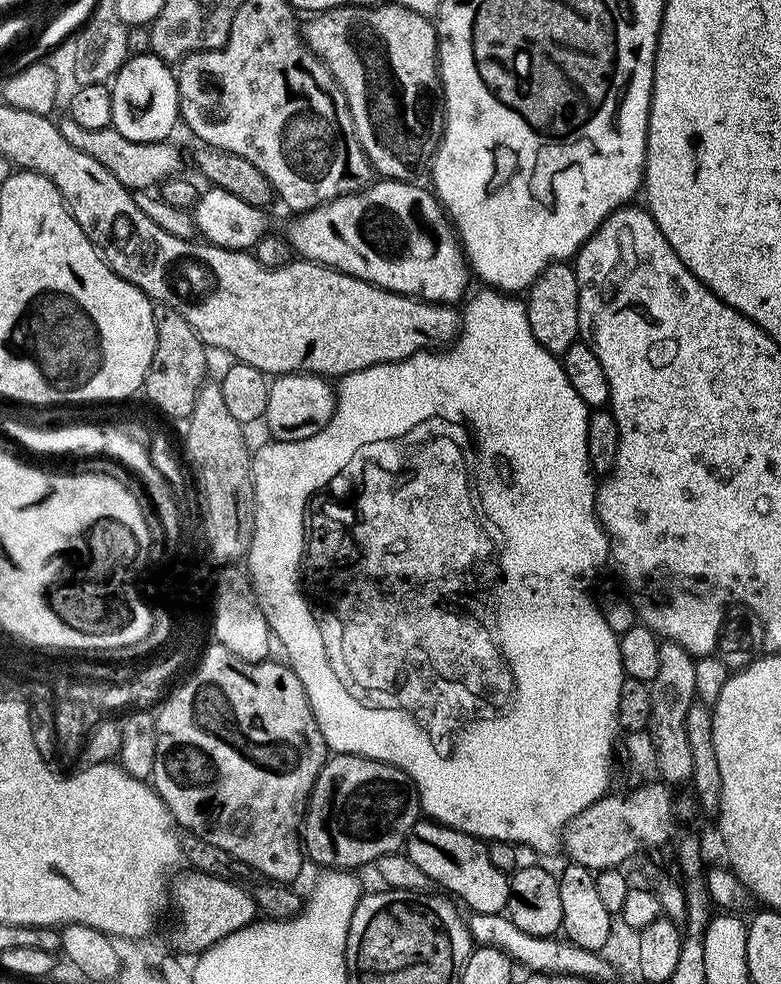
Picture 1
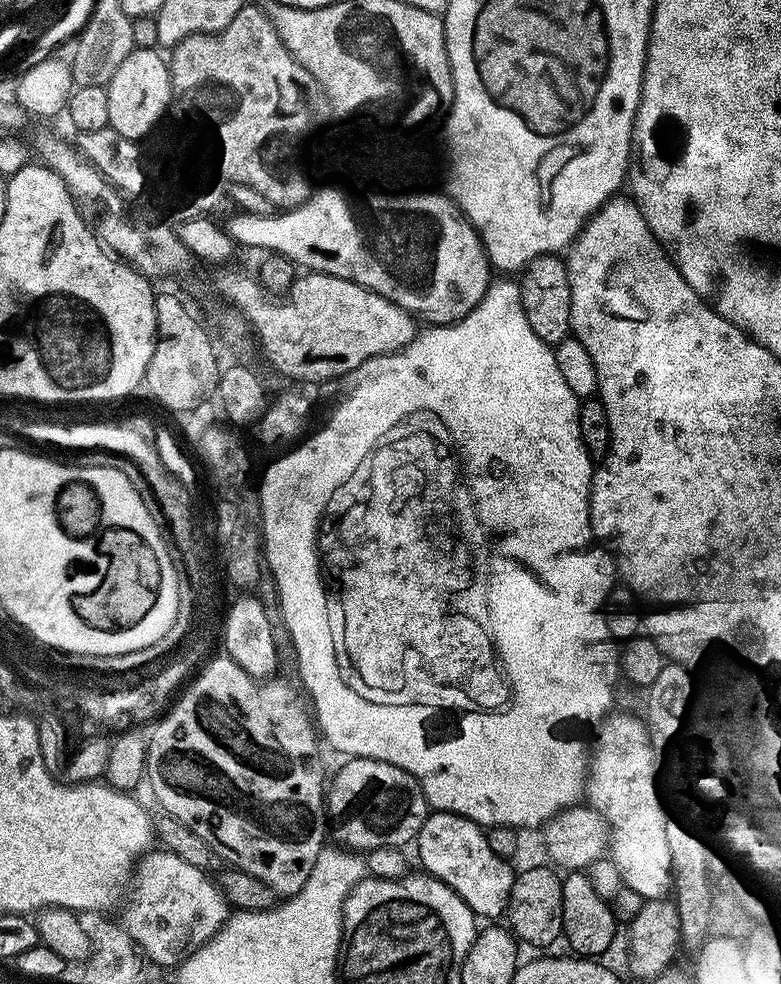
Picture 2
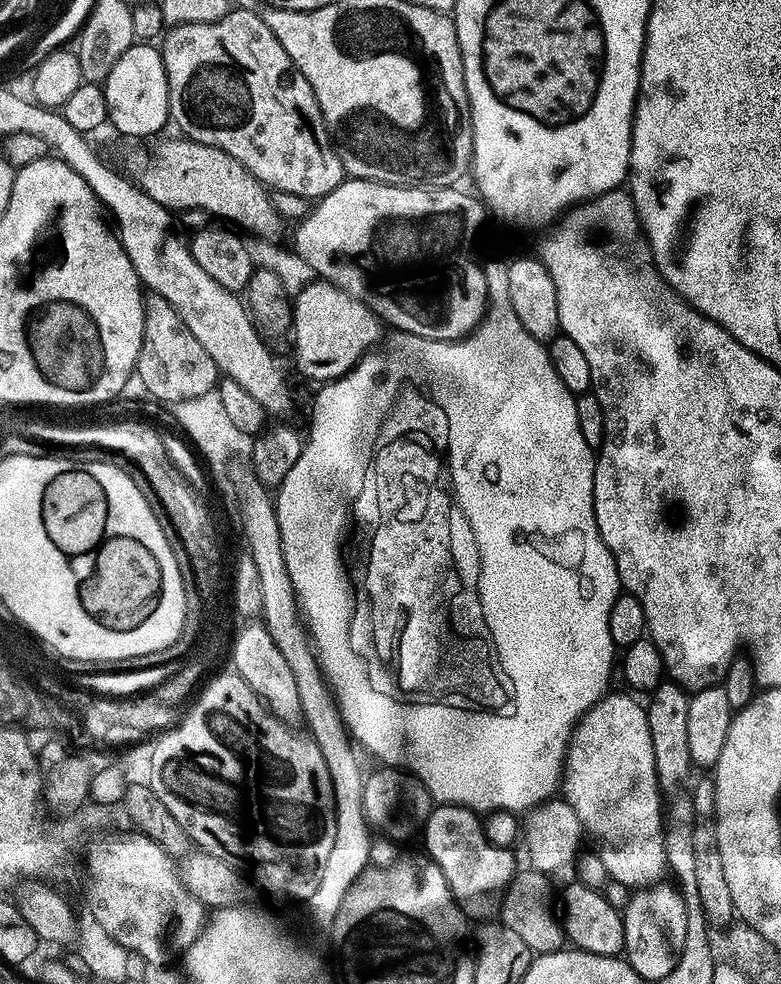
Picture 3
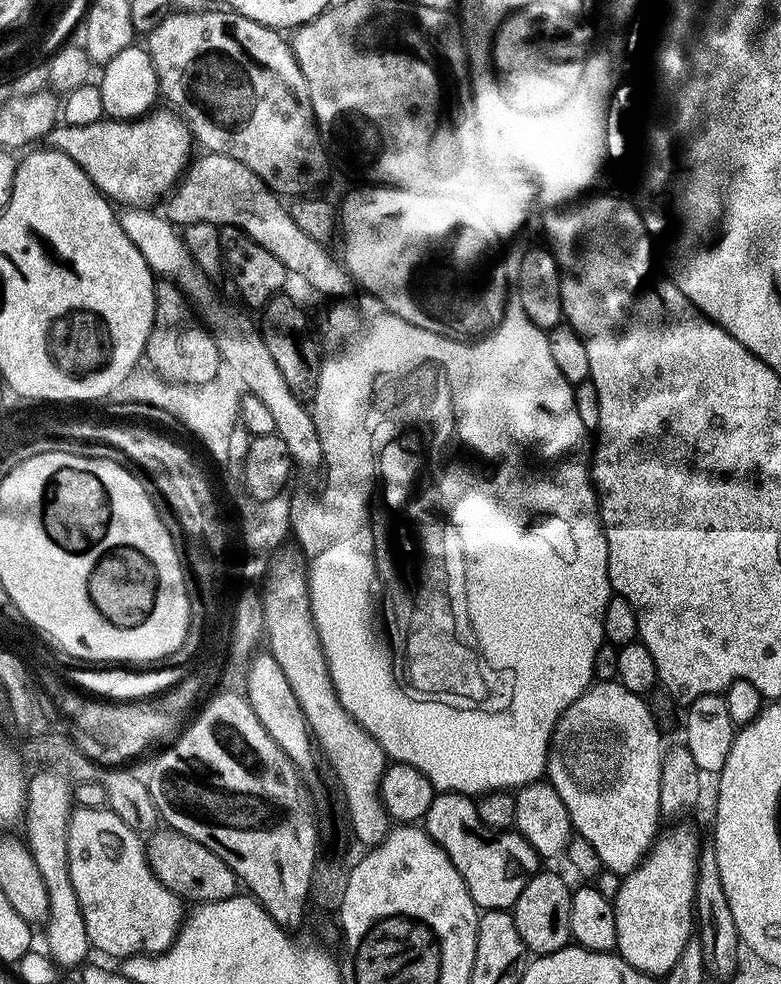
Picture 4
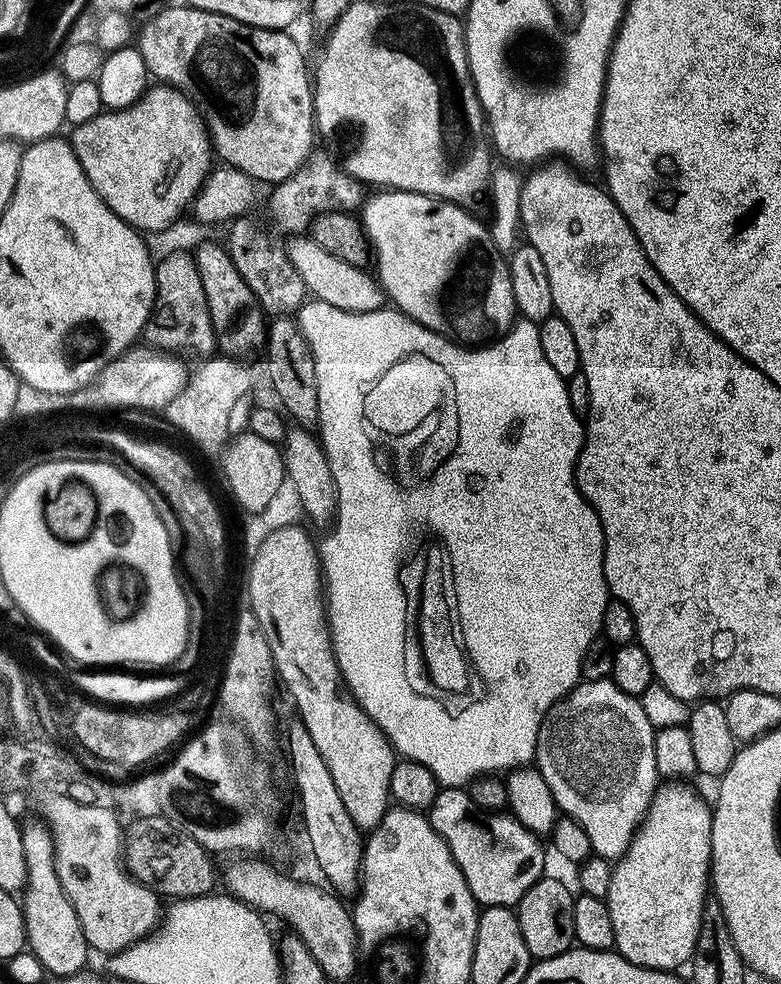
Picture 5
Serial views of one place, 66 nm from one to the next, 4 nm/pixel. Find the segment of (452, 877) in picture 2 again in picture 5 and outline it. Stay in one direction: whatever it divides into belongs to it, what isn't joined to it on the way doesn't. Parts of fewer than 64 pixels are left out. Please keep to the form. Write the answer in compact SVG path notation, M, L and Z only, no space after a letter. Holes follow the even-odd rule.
M441 787L437 791L432 807L427 809L426 815L436 833L448 843L450 854L454 854L454 862L458 862L477 905L489 908L515 906L520 903L526 890L534 886L534 882L538 882L541 876L545 875L544 848L540 845L543 844L541 837L526 830L526 826L519 824L516 817L511 814L505 814L503 811L484 811L472 801L472 797L463 787Z

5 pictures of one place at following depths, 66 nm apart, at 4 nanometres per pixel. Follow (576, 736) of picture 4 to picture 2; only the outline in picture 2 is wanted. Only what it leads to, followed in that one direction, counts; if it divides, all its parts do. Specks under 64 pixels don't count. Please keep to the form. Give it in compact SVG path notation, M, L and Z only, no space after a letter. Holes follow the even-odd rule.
M616 710L601 720L596 731L584 796L589 807L605 817L608 824L608 858L618 867L624 886L635 890L645 901L665 900L674 886L666 833L669 813L660 793L645 721L635 713Z

